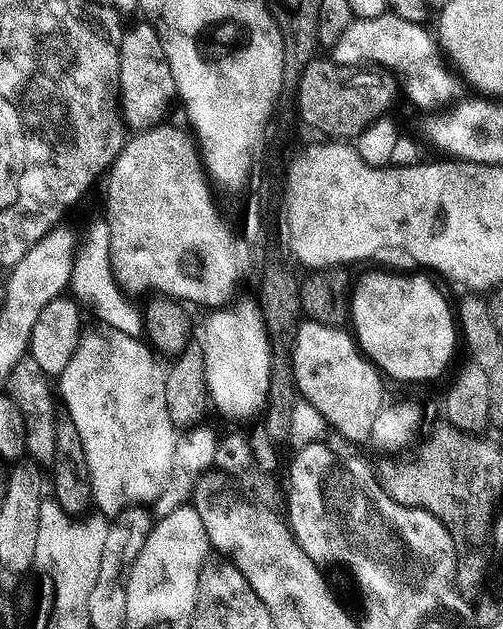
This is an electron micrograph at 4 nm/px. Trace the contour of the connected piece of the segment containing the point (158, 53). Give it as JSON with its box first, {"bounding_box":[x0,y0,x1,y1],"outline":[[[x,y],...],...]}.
{"bounding_box":[118,20,176,131],"outline":[[[140,20],[121,38],[120,48],[120,88],[118,91],[119,107],[122,118],[133,131],[148,130],[165,121],[164,113],[168,105],[176,98],[174,72],[170,72],[170,60],[166,60],[166,52],[162,48],[162,40],[151,22]]]}

